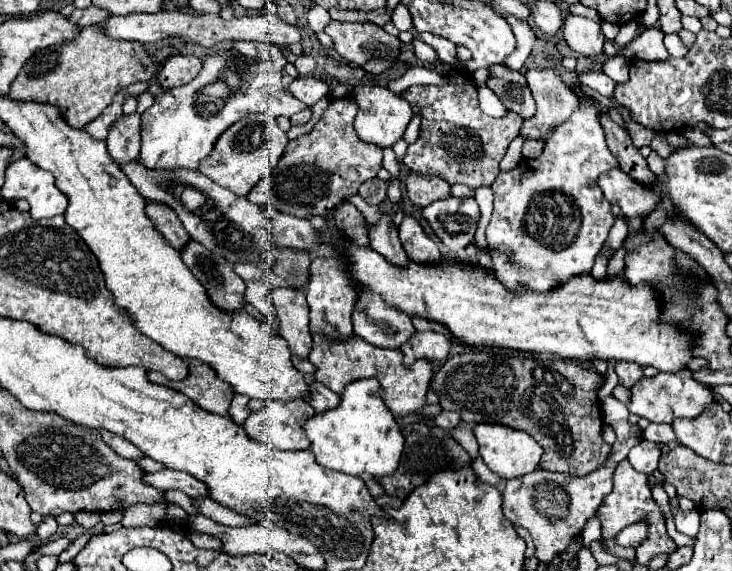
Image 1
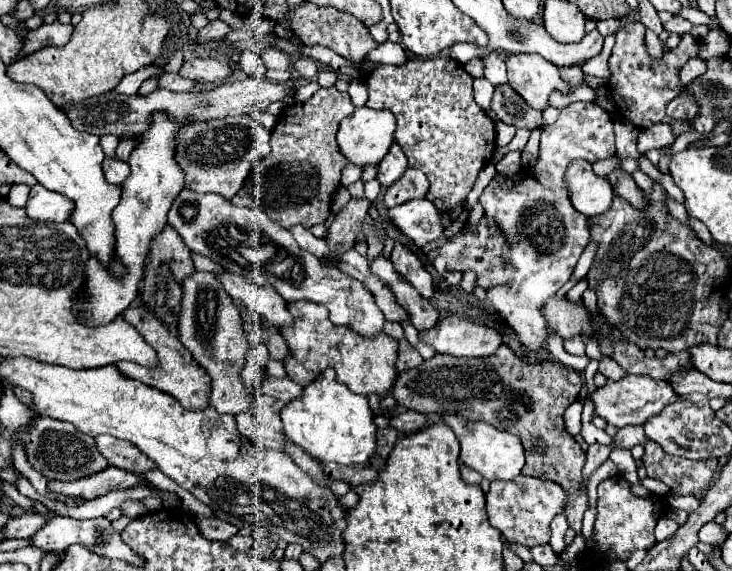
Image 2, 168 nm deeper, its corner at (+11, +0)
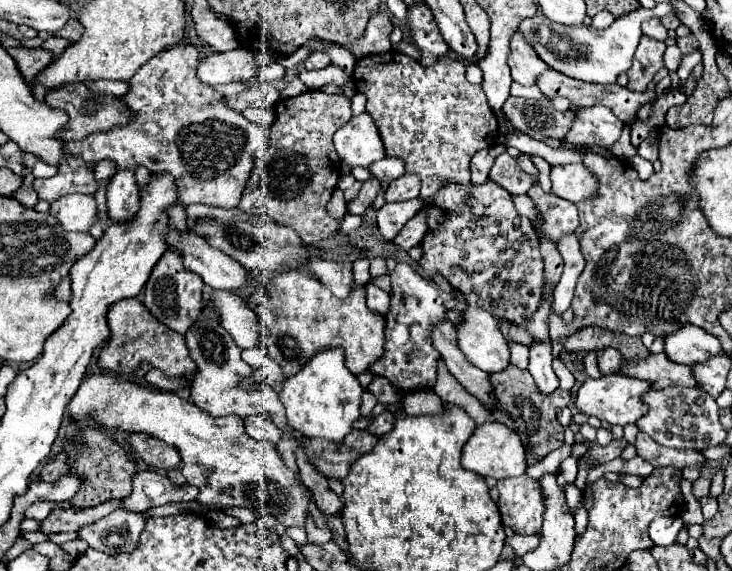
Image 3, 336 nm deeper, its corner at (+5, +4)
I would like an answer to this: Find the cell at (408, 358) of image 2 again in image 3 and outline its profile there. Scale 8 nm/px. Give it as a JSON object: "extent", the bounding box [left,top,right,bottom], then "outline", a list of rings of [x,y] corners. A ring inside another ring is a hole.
{"extent":[374,262,444,392],"outline":[[[398,262],[396,268],[390,272],[392,278],[392,302],[390,314],[386,314],[386,354],[374,364],[374,374],[390,378],[394,386],[402,392],[416,392],[418,388],[434,386],[436,382],[436,360],[440,358],[438,350],[434,350],[430,340],[430,330],[436,322],[444,318],[444,302],[440,298],[438,288],[434,282],[422,278],[414,266],[408,262]]]}

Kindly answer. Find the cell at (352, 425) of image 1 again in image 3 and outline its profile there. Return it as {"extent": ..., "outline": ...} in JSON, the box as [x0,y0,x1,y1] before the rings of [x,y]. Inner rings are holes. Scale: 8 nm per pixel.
{"extent":[280,350,364,446],"outline":[[[324,350],[322,354],[314,356],[312,362],[302,368],[302,372],[286,380],[280,398],[286,406],[288,424],[302,432],[302,436],[322,438],[342,446],[344,436],[354,430],[352,424],[360,420],[362,394],[364,388],[360,386],[358,378],[344,366],[342,350]]]}

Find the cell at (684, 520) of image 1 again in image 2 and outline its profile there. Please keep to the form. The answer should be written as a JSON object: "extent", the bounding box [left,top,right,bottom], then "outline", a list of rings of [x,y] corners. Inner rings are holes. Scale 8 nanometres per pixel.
{"extent":[654,518,678,542],"outline":[[[660,518],[658,524],[656,524],[656,528],[654,528],[654,536],[656,536],[656,540],[660,542],[660,540],[664,540],[664,538],[670,538],[676,530],[678,530],[678,524],[676,524],[674,520],[670,520],[670,518]]]}

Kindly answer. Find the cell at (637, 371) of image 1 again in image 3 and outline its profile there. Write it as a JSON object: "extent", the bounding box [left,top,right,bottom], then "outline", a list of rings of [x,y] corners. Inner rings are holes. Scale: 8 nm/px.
{"extent":[598,350,622,374],"outline":[[[598,350],[598,366],[602,374],[618,374],[622,366],[622,356],[618,354],[618,350]]]}

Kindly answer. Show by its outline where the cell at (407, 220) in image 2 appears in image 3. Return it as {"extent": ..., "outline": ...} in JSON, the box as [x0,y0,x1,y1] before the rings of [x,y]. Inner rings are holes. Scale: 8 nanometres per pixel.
{"extent":[378,198,422,240],"outline":[[[414,198],[410,202],[384,204],[378,210],[378,228],[386,240],[394,240],[400,230],[406,226],[410,218],[414,218],[422,210],[422,198]]]}

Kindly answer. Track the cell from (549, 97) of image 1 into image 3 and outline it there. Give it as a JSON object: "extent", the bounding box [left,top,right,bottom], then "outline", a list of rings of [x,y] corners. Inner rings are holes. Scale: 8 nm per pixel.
{"extent":[510,32,550,86],"outline":[[[514,32],[510,42],[510,70],[512,80],[524,86],[536,86],[536,80],[550,66],[536,54],[536,50],[524,40],[522,34]]]}

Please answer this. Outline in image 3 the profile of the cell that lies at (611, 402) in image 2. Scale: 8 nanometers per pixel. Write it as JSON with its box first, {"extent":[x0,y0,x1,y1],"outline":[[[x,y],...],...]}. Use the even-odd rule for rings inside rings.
{"extent":[576,374,652,424],"outline":[[[608,374],[602,376],[598,380],[588,378],[576,392],[576,406],[588,414],[588,416],[596,416],[600,420],[606,420],[608,424],[634,424],[638,422],[638,418],[642,418],[648,410],[648,404],[642,400],[642,396],[652,388],[652,382],[646,380],[638,380],[632,376],[624,376],[624,374]]]}

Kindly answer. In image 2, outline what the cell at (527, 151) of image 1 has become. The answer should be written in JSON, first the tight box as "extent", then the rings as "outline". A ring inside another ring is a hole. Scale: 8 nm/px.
{"extent":[496,152,522,174],"outline":[[[508,152],[498,164],[496,164],[496,172],[498,174],[516,174],[516,170],[522,170],[520,166],[520,152]]]}

